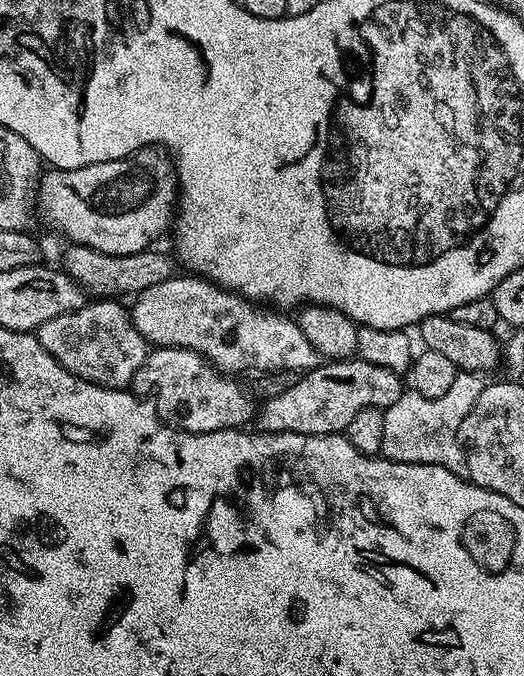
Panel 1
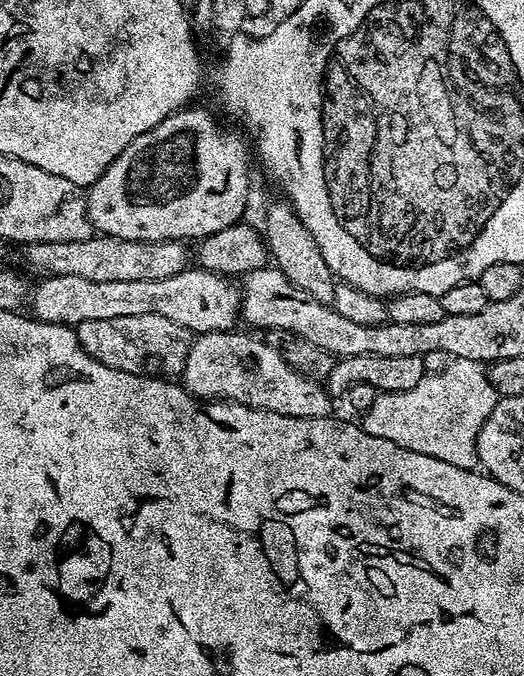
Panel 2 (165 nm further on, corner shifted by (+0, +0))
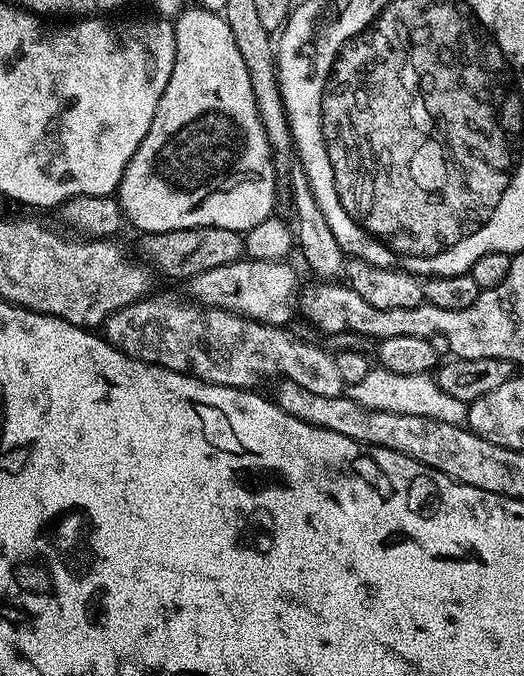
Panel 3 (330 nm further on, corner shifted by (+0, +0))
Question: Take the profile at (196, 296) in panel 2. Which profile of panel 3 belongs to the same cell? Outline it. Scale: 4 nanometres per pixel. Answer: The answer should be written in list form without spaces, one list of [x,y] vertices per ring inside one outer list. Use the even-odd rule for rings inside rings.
[[[241,258],[230,262],[226,266],[214,266],[214,270],[206,270],[202,274],[193,276],[187,281],[191,299],[214,308],[227,308],[230,312],[238,312],[241,316],[248,316],[252,320],[261,320],[263,324],[287,325],[288,319],[298,312],[298,301],[302,291],[300,276],[291,268],[291,263],[282,260],[254,260]]]

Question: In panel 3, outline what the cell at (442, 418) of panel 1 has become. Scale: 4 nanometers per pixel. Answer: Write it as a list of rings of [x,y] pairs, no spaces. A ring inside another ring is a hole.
[[[373,366],[362,378],[362,382],[347,385],[346,394],[354,400],[374,410],[390,410],[398,414],[418,414],[426,418],[434,418],[451,424],[464,424],[468,419],[468,404],[454,398],[442,390],[431,375],[400,374],[391,372],[383,366]]]

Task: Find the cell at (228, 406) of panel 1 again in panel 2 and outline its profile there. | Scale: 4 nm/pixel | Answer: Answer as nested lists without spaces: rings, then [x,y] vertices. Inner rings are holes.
[[[241,330],[226,332],[201,332],[195,337],[188,351],[184,371],[182,373],[182,387],[191,396],[200,400],[231,400],[234,404],[241,404],[247,408],[261,408],[274,414],[282,414],[290,418],[318,418],[329,415],[333,411],[332,399],[326,391],[325,385],[308,376],[303,376],[296,368],[288,365],[288,360],[272,344],[259,340],[256,336],[247,336]]]

